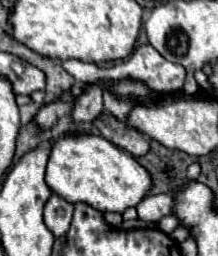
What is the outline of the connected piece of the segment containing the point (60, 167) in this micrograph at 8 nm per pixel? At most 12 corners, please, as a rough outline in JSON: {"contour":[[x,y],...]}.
{"contour":[[102,135],[52,143],[48,187],[98,211],[138,205],[148,171]]}

